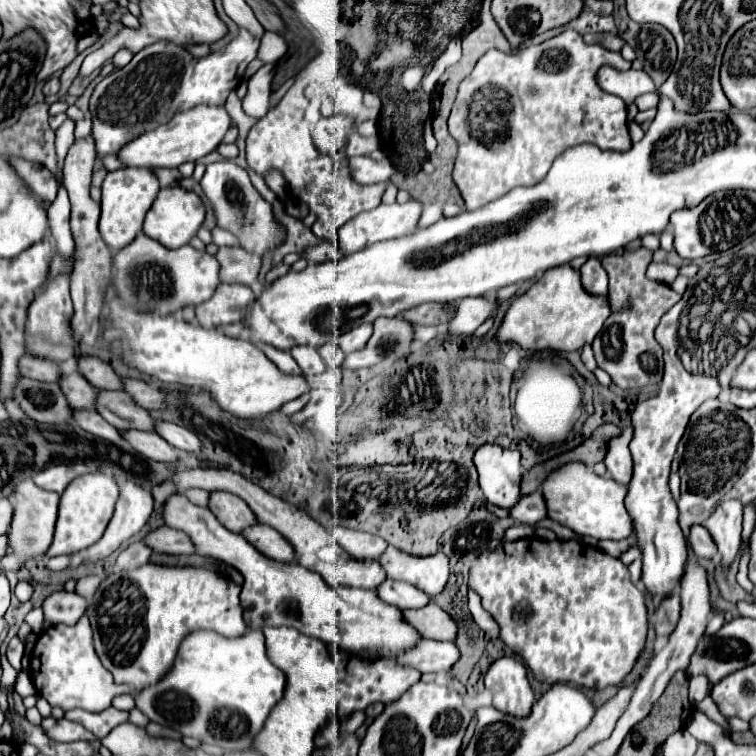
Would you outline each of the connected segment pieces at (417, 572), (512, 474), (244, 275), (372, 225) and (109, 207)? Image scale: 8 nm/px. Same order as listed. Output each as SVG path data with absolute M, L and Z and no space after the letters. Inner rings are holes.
M387 547L379 563L389 579L411 583L427 595L439 595L449 579L449 559L443 553L415 557L397 547Z
M485 443L477 447L473 463L479 475L479 487L485 499L493 505L509 509L519 499L521 463L519 451L505 449L495 443Z
M219 247L215 257L219 261L219 279L223 279L223 283L251 285L259 275L261 259L239 247Z
M413 197L407 203L403 203L403 205L399 205L399 203L379 205L377 209L367 211L367 213L361 213L355 219L351 219L339 231L339 245L341 245L343 253L349 255L349 253L361 251L363 247L369 247L373 243L379 243L379 241L387 241L387 239L397 239L397 237L411 235L417 229L417 221L419 221L421 211L423 211L423 203L417 201L417 199L413 199Z
M127 167L107 173L101 187L101 219L99 219L99 233L103 235L107 247L119 251L137 237L137 233L141 231L145 211L155 201L157 191L159 191L159 181L151 169Z

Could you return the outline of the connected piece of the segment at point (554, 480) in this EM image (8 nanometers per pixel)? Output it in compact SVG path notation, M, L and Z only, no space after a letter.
M567 463L563 469L553 471L543 483L543 499L547 505L547 517L573 529L577 535L587 535L593 539L627 539L633 531L633 521L623 505L627 489L609 477L595 475L589 467L581 463Z

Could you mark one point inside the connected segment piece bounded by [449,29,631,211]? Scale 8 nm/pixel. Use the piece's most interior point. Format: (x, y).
(561, 70)

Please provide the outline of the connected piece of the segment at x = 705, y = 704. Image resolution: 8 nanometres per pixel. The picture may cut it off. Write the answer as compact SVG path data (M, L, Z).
M707 696L707 698L702 700L698 704L697 709L705 713L711 720L721 725L723 729L727 729L727 733L731 733L731 729L729 729L729 725L727 725L727 719L721 715L718 707L715 705L710 696Z

